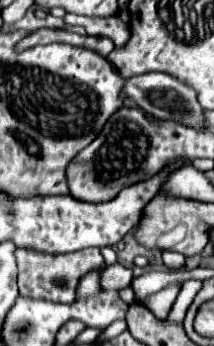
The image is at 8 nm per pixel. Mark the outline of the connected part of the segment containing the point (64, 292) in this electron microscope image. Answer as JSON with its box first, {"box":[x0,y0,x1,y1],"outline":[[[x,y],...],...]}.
{"box":[16,249,104,303],"outline":[[[16,249],[16,261],[18,261],[20,295],[32,299],[48,299],[56,303],[72,303],[78,279],[88,271],[104,267],[100,249],[80,249],[78,253],[66,253],[66,255],[42,255],[28,249]]]}

